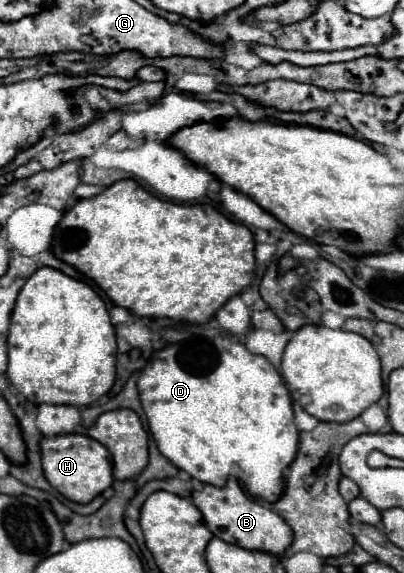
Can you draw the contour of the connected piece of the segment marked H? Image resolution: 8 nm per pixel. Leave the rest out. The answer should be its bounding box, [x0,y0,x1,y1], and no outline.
[41,434,113,504]

